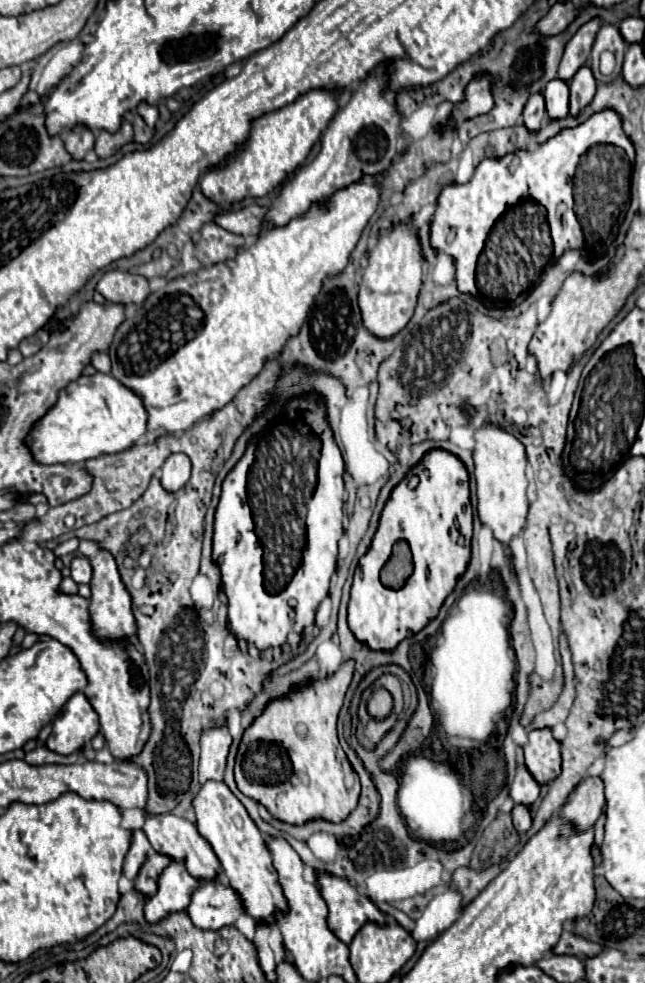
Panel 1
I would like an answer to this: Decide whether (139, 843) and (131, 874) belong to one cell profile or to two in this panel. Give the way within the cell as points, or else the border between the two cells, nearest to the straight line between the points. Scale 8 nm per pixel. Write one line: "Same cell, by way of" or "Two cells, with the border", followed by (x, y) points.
Same cell, by way of (137, 860)

